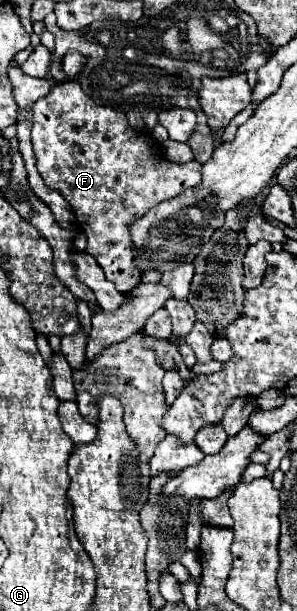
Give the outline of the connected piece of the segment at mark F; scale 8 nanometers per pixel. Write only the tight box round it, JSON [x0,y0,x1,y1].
[31,81,201,293]

